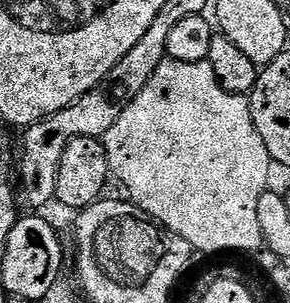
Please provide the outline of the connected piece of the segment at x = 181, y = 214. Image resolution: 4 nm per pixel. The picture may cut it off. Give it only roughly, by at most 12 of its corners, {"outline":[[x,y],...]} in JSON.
{"outline":[[166,58],[104,142],[195,252],[257,252],[249,98]]}

